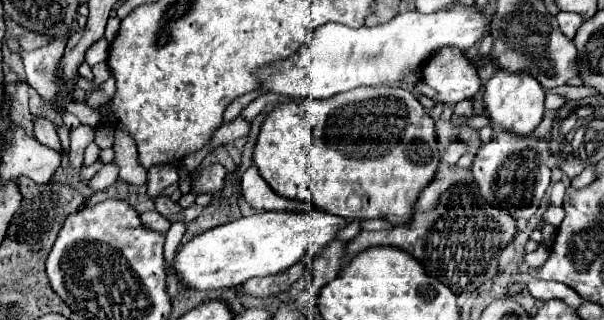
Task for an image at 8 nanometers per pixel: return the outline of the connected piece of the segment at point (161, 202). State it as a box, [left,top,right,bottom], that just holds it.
[155,195,181,219]

